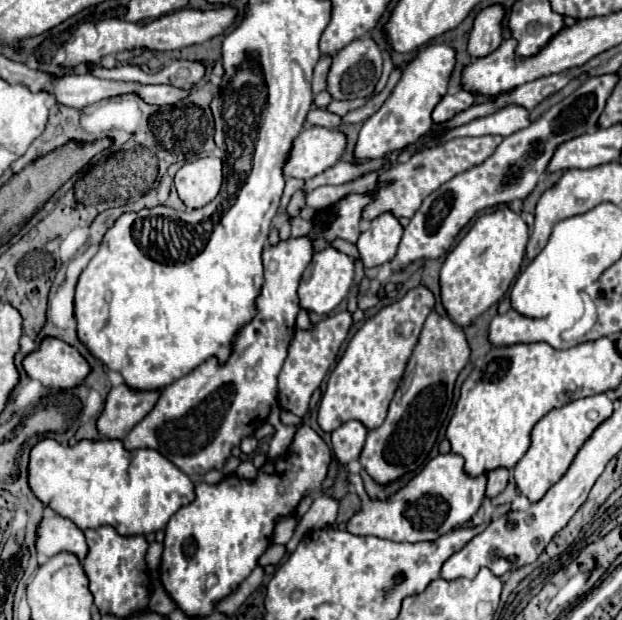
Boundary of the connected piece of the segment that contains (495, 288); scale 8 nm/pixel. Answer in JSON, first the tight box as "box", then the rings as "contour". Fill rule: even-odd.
{"box":[441,207,529,327],"contour":[[[505,207],[481,215],[469,233],[447,255],[441,267],[441,299],[449,317],[459,327],[469,325],[477,315],[487,311],[507,293],[521,269],[527,241],[529,225],[519,213]]]}

